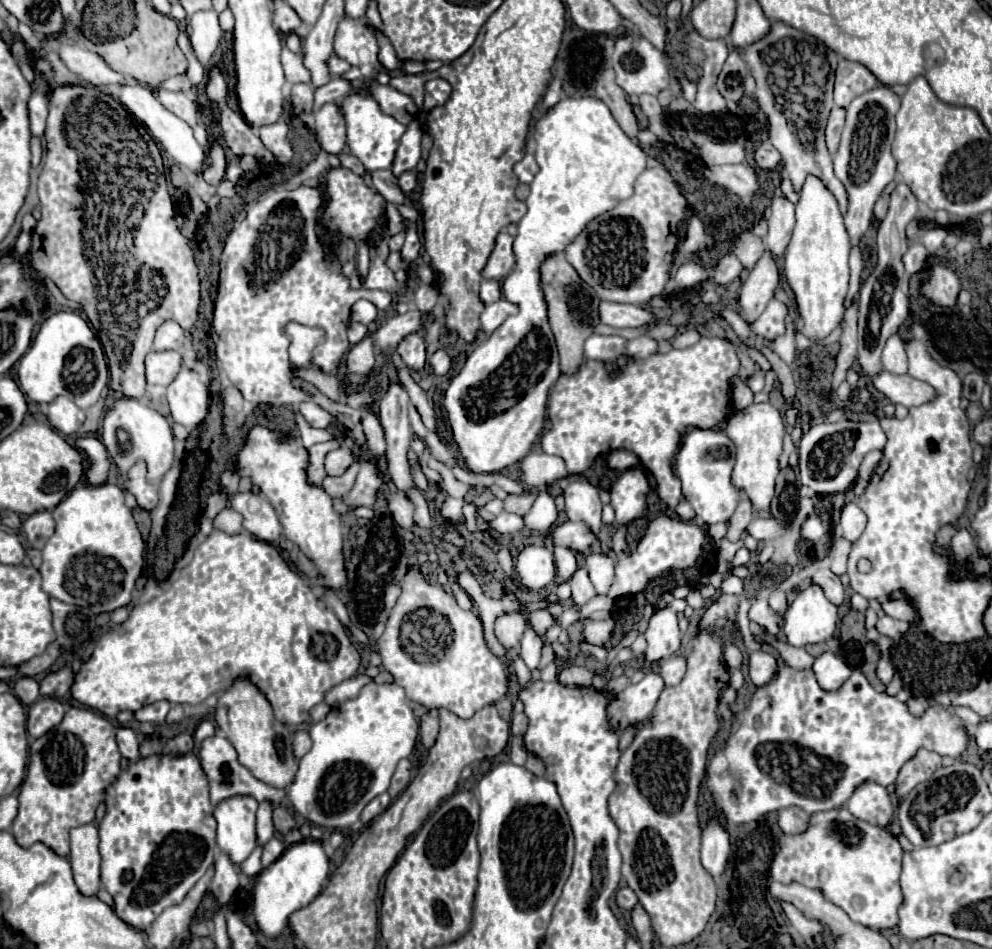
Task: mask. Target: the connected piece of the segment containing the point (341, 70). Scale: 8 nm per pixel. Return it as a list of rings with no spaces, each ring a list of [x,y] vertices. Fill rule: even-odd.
[[[332,56],[332,58],[328,60],[328,68],[330,68],[332,76],[342,76],[342,74],[346,74],[352,66],[350,66],[346,60],[340,60],[338,56]]]

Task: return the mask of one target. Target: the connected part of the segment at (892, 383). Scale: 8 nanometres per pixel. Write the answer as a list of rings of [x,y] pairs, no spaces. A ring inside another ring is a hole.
[[[880,372],[874,380],[872,380],[874,388],[878,388],[890,402],[894,404],[902,404],[906,408],[914,408],[920,404],[928,404],[936,398],[936,390],[926,384],[920,382],[912,376],[892,376],[890,372]]]

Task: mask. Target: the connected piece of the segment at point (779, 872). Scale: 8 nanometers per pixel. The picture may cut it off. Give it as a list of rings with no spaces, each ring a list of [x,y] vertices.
[[[848,808],[816,812],[808,828],[800,834],[782,834],[780,850],[772,860],[772,878],[782,884],[798,882],[806,888],[820,890],[832,904],[840,906],[852,922],[872,930],[894,928],[898,920],[902,846],[898,838],[880,826],[854,818]]]

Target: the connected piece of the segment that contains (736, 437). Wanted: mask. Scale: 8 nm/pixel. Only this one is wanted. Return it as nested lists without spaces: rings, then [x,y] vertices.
[[[764,402],[764,404],[750,404],[748,408],[734,412],[726,422],[726,434],[736,444],[736,466],[732,472],[732,484],[752,502],[752,512],[770,514],[770,502],[774,498],[776,476],[780,472],[778,460],[782,454],[782,440],[784,440],[784,422],[780,412]]]

